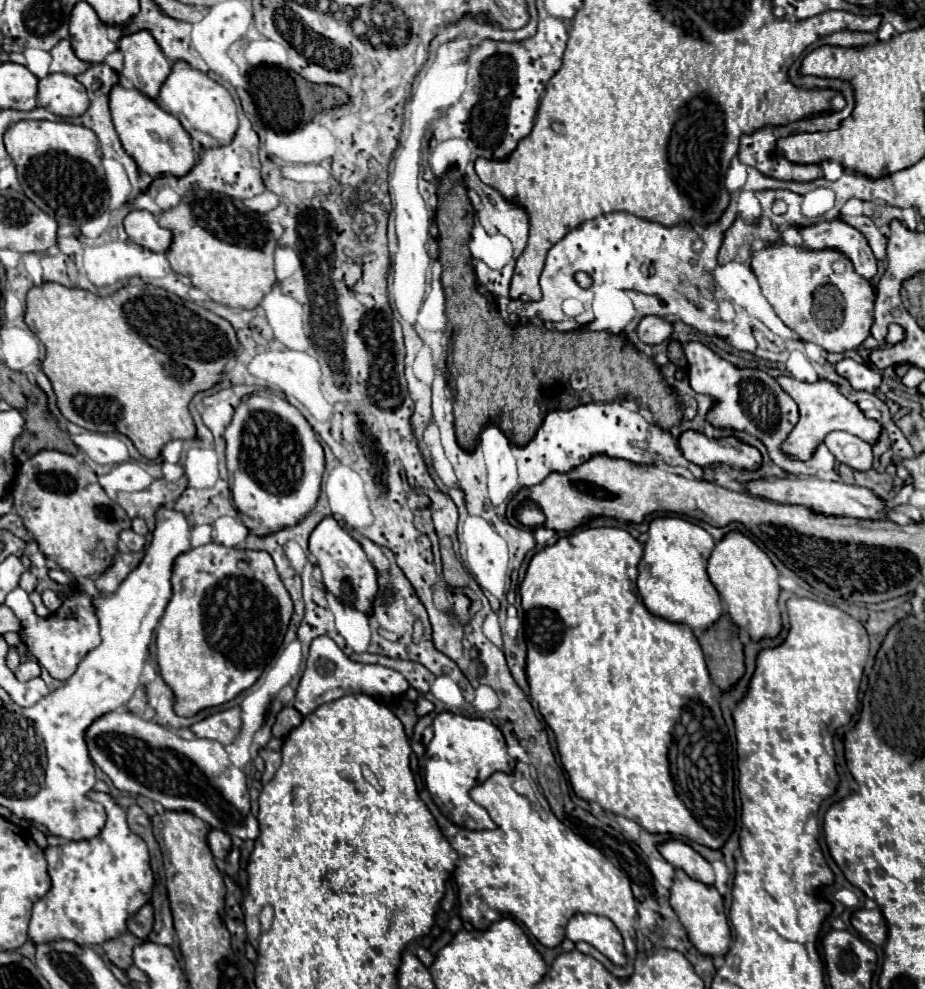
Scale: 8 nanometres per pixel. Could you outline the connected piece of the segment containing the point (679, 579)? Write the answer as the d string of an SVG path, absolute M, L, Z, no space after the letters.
M656 518L650 524L648 544L643 546L643 557L638 564L638 592L650 614L660 616L668 622L686 624L692 630L706 630L720 618L722 602L706 574L708 556L714 550L714 544L716 544L714 538L704 528L700 528L698 524L692 524L684 518Z

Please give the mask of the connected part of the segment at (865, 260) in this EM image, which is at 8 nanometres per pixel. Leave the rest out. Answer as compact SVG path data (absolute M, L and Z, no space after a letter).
M836 218L830 222L820 222L808 228L800 228L798 232L810 244L810 250L838 250L854 264L854 270L862 278L872 280L876 274L876 258L866 238L842 220Z

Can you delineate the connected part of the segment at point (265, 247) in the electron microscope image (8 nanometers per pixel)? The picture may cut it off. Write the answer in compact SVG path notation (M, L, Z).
M198 190L194 204L190 204L190 196L184 196L176 208L160 214L158 224L174 234L174 242L166 254L172 270L180 276L188 276L192 284L204 290L214 302L232 308L256 308L276 284L276 238L268 222L240 200Z

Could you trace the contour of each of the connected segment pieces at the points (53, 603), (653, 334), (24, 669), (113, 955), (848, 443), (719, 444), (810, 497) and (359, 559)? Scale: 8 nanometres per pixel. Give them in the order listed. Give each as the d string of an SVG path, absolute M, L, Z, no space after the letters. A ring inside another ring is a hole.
M44 590L42 592L42 600L50 608L50 612L56 612L62 606L62 598L56 592L52 592L52 590Z
M646 316L640 320L636 334L642 344L660 344L670 338L672 324L668 324L666 320L662 320L658 316Z
M28 658L26 662L22 662L20 666L18 666L18 670L14 672L16 674L16 678L18 680L32 680L32 678L36 678L36 676L40 676L40 664L36 662L36 660L32 660L32 658Z
M124 932L108 942L102 944L106 956L110 958L110 962L114 962L118 968L126 970L128 966L132 966L132 948L143 943L146 939L140 939L132 936L130 932Z
M830 432L824 444L840 464L846 464L852 470L860 472L872 468L872 446L866 444L864 440L858 440L848 432Z
M688 430L680 434L678 446L686 460L702 468L726 464L732 470L758 470L762 464L762 454L754 446L740 442L736 436L706 438L704 434Z
M784 478L776 482L748 482L746 484L748 492L752 496L768 498L774 502L782 504L794 504L794 506L804 506L810 508L812 512L824 514L824 516L846 516L846 518L858 518L858 520L886 520L886 502L876 496L868 488L860 486L848 486L844 482L834 482L834 480L820 480L820 478Z
M324 518L310 534L310 552L318 560L326 592L342 600L342 604L358 608L358 612L370 616L370 604L374 602L374 596L378 592L378 578L362 546L348 532L344 532L334 518Z

